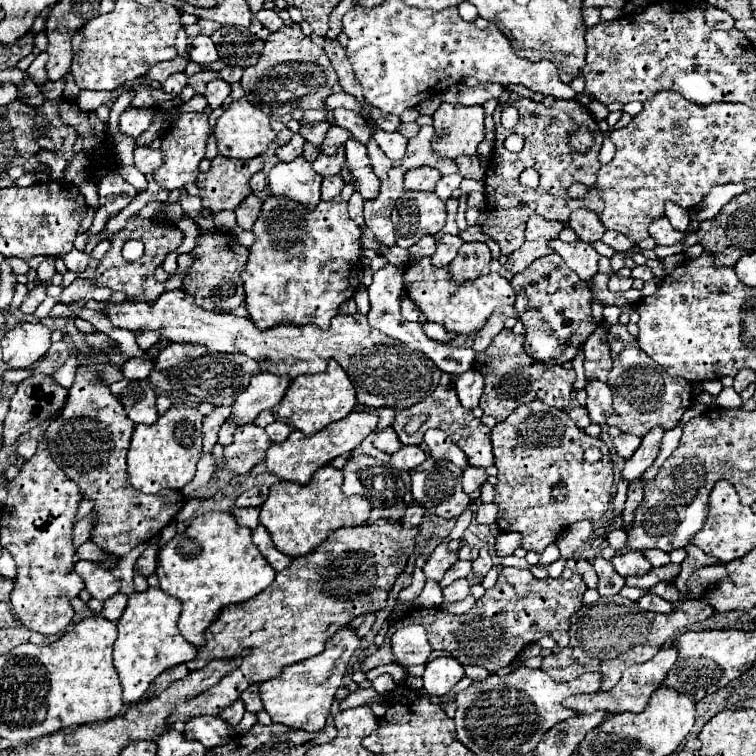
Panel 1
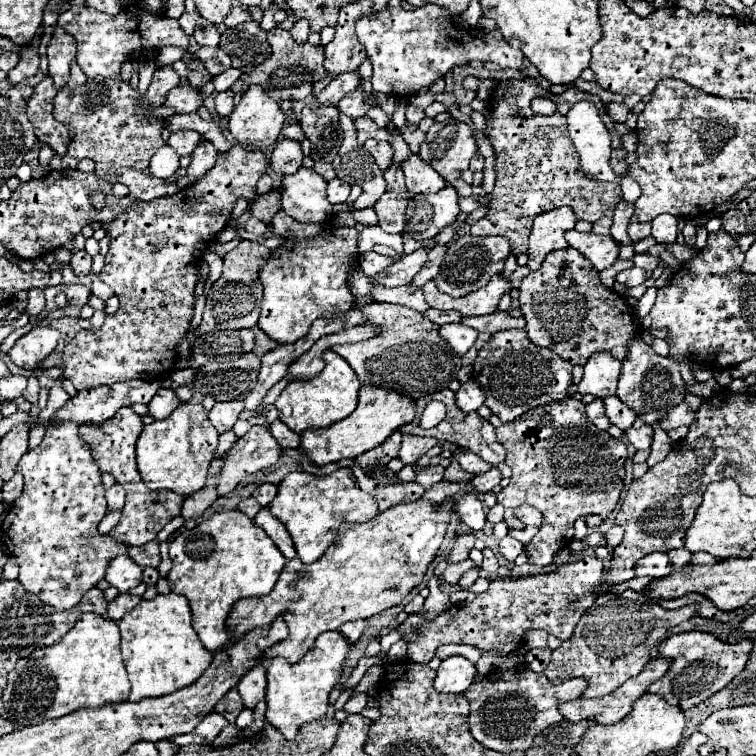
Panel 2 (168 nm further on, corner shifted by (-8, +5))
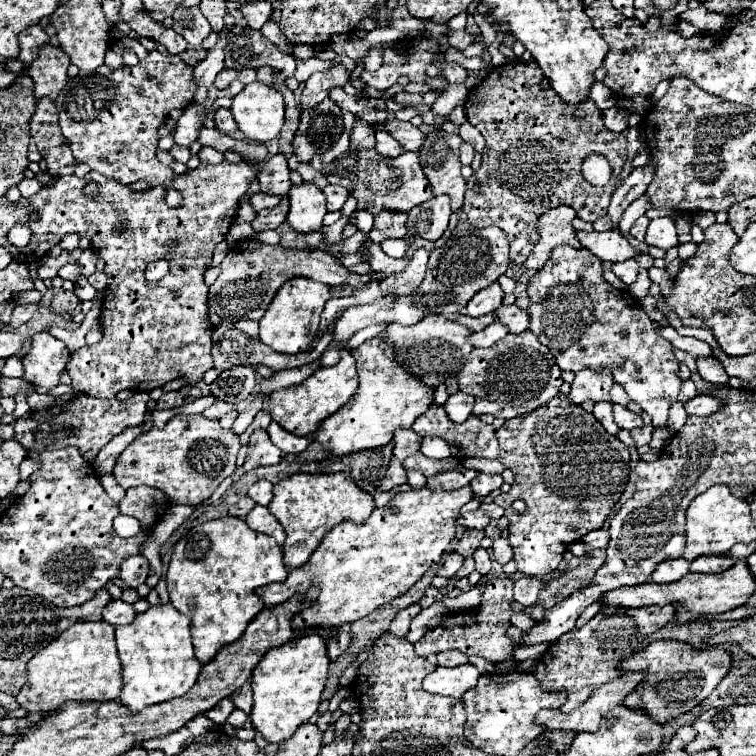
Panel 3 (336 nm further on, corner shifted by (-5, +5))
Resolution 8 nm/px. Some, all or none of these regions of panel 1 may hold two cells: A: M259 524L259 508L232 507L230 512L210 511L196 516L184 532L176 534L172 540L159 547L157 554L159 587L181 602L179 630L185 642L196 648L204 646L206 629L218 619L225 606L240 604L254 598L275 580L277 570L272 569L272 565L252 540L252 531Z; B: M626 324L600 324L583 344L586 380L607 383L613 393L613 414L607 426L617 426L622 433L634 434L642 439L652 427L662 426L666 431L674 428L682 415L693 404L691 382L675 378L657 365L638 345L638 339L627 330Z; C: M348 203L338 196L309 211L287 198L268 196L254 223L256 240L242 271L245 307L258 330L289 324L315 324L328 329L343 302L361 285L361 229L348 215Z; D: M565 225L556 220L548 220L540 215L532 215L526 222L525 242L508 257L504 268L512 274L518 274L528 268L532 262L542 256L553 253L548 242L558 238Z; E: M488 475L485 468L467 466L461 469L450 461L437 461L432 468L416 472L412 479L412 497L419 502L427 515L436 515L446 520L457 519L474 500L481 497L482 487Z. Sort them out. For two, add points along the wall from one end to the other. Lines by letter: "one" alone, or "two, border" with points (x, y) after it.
A: two, border (229, 512), (240, 525), (244, 525), (252, 530)
B: two, border (609, 326), (607, 328), (606, 340), (612, 366), (608, 372), (607, 382)
C: one
D: one
E: two, border (463, 469), (461, 478), (462, 488), (472, 501)

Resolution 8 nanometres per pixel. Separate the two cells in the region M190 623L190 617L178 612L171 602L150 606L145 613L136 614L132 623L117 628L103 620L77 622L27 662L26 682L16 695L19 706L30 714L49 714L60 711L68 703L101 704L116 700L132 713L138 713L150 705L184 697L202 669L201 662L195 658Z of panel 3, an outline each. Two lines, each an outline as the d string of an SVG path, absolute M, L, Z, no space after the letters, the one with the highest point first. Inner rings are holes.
M169 602L164 605L150 606L145 613L136 614L132 623L116 628L116 648L122 668L122 689L119 698L116 699L120 705L124 705L132 713L138 713L150 705L184 697L189 689L193 688L201 672L202 664L195 658L190 623L190 617L178 612Z
M105 621L71 625L46 649L27 662L26 682L16 695L19 706L30 714L60 711L68 703L115 701L122 689L122 668L116 648L116 628Z

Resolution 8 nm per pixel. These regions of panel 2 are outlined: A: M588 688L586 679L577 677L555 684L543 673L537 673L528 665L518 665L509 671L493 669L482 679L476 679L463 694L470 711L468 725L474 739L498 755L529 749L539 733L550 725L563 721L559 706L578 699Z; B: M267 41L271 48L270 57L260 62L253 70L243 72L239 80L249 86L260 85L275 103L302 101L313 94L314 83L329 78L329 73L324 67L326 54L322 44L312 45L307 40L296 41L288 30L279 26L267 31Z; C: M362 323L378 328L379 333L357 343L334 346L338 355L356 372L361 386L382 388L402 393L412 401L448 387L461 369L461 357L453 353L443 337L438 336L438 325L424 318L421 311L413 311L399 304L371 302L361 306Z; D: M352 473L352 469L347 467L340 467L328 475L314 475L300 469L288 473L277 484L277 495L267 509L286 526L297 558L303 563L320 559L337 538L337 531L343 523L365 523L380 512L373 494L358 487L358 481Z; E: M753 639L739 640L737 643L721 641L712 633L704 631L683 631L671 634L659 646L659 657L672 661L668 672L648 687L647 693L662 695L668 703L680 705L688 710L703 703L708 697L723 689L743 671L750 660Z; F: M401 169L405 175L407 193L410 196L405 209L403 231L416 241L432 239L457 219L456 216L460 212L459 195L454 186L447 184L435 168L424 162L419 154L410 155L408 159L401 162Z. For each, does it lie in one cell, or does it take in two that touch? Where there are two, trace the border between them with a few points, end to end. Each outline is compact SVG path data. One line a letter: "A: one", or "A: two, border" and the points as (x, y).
A: one
B: one
C: one
D: one
E: one
F: two, border (446, 183), (442, 188), (433, 192), (420, 192), (410, 197)

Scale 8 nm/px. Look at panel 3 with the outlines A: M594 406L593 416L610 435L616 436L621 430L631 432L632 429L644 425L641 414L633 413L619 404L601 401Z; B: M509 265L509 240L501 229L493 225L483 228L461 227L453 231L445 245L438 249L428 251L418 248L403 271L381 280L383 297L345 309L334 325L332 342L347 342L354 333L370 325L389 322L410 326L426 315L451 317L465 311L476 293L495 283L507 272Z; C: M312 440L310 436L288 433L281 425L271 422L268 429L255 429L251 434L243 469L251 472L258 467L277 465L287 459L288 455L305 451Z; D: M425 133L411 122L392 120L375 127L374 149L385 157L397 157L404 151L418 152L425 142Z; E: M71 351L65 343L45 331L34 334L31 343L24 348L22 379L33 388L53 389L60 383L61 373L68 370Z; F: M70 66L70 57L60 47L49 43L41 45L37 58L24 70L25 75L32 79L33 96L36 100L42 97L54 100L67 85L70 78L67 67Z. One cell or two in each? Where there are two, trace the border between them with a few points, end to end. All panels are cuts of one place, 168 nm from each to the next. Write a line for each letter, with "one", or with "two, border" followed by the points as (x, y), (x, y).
A: two, border (613, 404), (613, 419), (622, 429)
B: two, border (430, 251), (424, 275), (414, 289), (400, 295), (393, 293), (384, 295)
C: two, border (266, 429), (268, 437), (287, 455)
D: two, border (385, 124), (384, 126), (405, 150)
E: one
F: one

